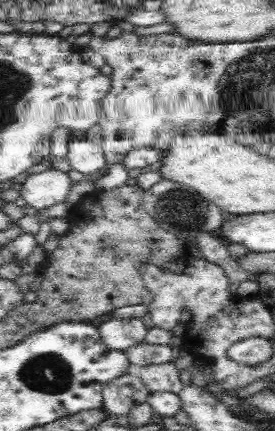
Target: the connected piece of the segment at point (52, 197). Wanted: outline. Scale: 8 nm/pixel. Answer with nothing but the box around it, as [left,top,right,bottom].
[20,167,74,210]

